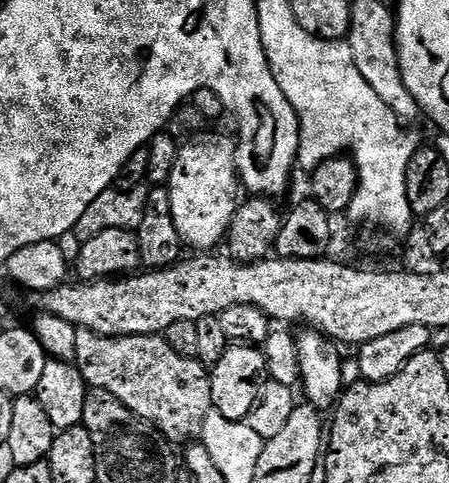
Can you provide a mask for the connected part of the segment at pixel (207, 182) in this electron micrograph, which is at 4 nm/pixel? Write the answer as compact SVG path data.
M218 131L214 137L207 137L206 141L198 141L198 145L185 142L179 148L176 167L172 167L172 175L168 182L170 202L172 203L172 220L176 223L176 231L180 235L183 246L194 248L194 251L214 251L218 244L223 244L224 234L232 219L236 215L240 204L240 145L233 136L222 141L225 132Z

